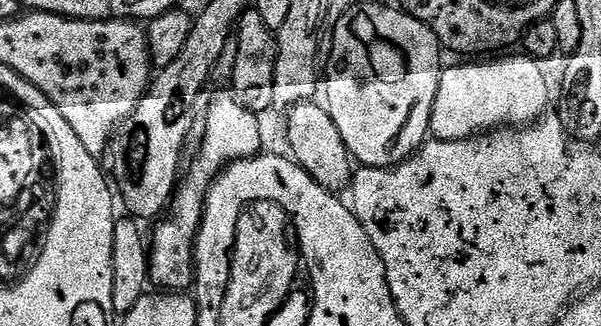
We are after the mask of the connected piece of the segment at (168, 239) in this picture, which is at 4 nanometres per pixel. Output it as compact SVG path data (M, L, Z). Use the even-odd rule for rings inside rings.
M231 91L220 92L209 102L208 117L202 120L204 141L200 144L200 156L193 158L189 168L187 165L166 215L155 225L157 228L152 236L150 232L148 275L157 289L184 294L193 287L196 278L196 235L200 233L208 190L212 181L228 165L238 160L250 160L261 151L260 120L261 117L242 106Z

